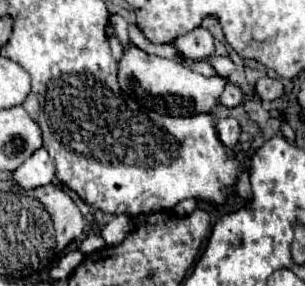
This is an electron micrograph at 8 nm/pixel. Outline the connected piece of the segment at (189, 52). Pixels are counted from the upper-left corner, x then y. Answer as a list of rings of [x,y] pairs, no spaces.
[[[198,27],[198,29],[178,37],[174,41],[174,47],[186,59],[206,59],[214,53],[214,39],[204,27]]]

